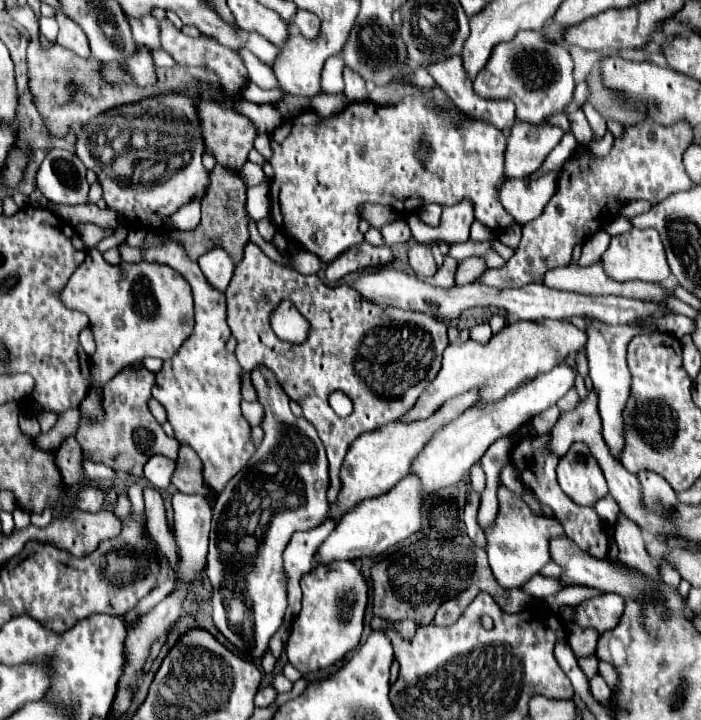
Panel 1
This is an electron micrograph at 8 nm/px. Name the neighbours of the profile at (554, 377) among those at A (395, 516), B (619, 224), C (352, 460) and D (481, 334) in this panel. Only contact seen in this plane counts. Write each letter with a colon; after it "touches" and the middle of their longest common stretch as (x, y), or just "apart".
A: touches (419, 482)
B: apart
C: touches (434, 434)
D: apart

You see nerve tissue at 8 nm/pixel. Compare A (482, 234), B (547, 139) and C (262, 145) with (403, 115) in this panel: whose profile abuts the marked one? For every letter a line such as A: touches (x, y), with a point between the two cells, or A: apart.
A: touches (486, 226)
B: touches (503, 156)
C: touches (270, 147)

